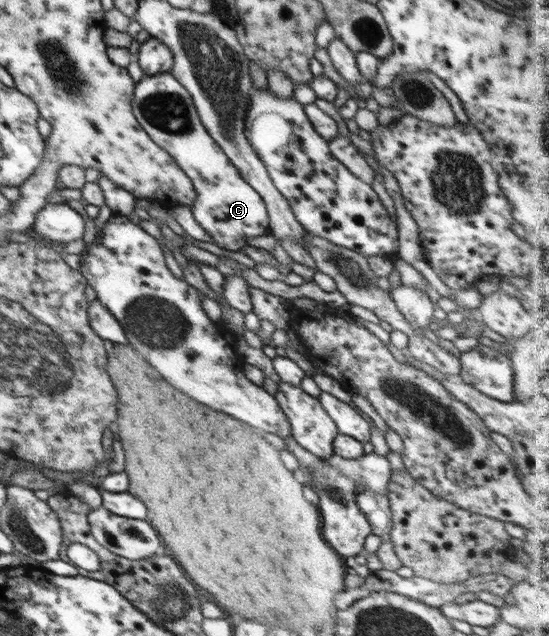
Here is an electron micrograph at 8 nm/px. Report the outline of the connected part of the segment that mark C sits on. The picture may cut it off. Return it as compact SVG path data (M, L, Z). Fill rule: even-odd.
M166 72L144 76L134 88L134 117L147 135L171 155L194 185L197 197L191 211L197 223L219 246L231 251L249 245L245 237L268 235L271 232L270 218L263 198L243 180L227 154L209 135L196 111L193 97L185 87Z

